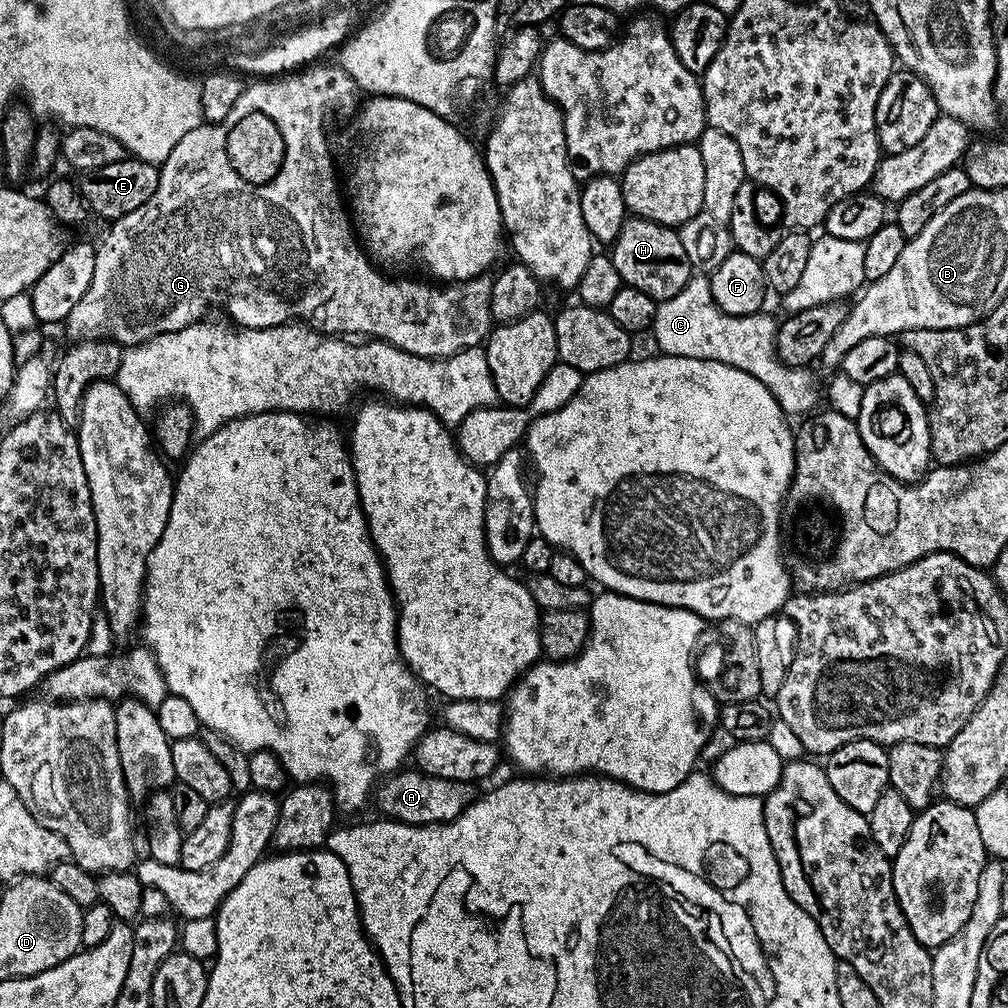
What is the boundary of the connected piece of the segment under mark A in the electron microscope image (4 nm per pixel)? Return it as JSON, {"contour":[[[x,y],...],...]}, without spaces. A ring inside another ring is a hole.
{"contour":[[[419,770],[393,772],[379,781],[374,792],[374,804],[380,807],[381,817],[400,824],[448,824],[458,818],[477,799],[473,785],[450,778],[434,778]]]}

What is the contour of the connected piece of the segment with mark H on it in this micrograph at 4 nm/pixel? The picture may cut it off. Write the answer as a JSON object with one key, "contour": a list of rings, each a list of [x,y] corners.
{"contour":[[[639,218],[625,219],[618,238],[613,240],[610,245],[610,255],[615,268],[618,269],[621,281],[627,287],[637,288],[646,294],[650,294],[657,302],[674,298],[674,294],[678,294],[678,290],[682,290],[682,286],[686,286],[686,282],[691,280],[694,275],[690,258],[686,258],[686,250],[682,246],[679,231],[667,224],[659,224]]]}

